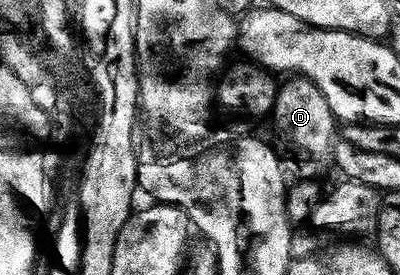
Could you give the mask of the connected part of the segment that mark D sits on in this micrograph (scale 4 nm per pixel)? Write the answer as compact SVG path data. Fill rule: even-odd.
M293 75L285 84L281 83L276 89L276 101L272 107L271 119L276 119L276 132L284 139L288 152L292 155L292 164L296 167L297 177L316 178L327 170L333 159L333 141L338 132L338 124L332 115L330 106L314 86L304 76Z

